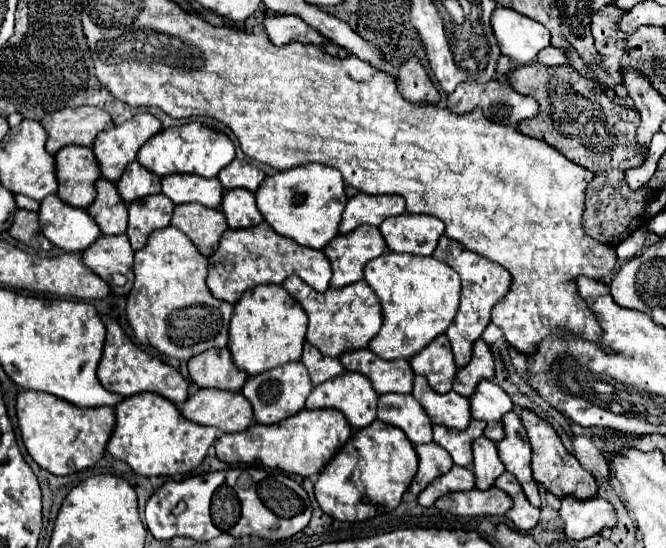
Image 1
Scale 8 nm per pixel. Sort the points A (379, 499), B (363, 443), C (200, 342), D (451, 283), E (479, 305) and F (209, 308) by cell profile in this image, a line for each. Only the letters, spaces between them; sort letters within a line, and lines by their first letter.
A B
C F
D
E

